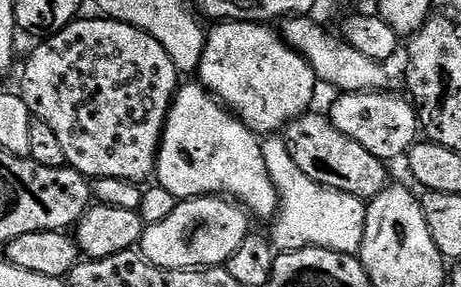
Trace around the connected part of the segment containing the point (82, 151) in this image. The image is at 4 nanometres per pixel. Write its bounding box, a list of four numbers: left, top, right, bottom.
[21,18,181,182]

